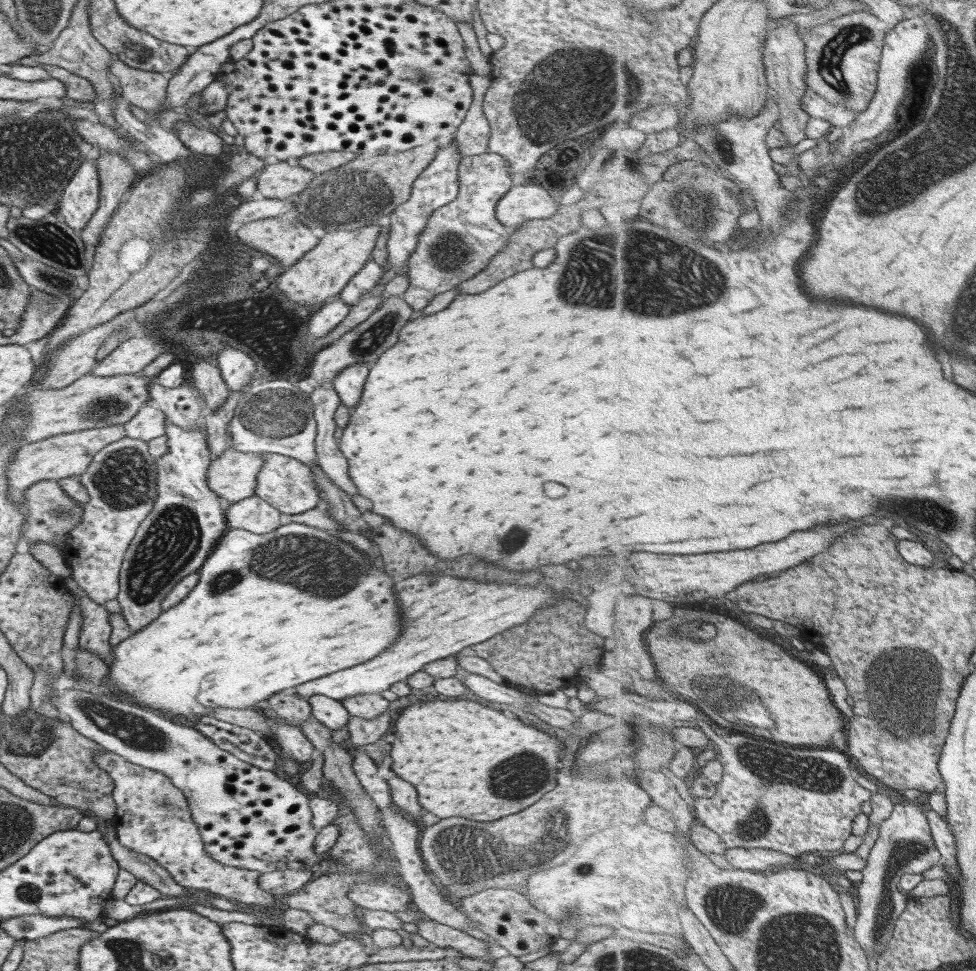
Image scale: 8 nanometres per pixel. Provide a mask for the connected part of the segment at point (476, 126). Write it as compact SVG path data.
M479 74L469 75L471 102L464 119L455 131L456 151L463 156L473 156L487 152L489 123L482 113L482 102L490 78Z

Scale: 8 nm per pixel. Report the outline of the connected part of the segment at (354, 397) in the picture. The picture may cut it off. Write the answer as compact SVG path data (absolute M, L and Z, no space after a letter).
M355 363L351 366L342 368L342 371L333 378L331 384L335 393L338 394L341 404L349 407L350 410L357 404L363 384L367 378L367 364Z

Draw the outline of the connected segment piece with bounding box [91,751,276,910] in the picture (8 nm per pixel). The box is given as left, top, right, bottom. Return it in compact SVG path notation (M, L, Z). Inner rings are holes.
M108 751L95 753L91 760L112 778L112 800L116 811L110 823L123 847L151 858L169 874L175 884L183 888L208 890L219 897L256 906L261 910L275 906L274 895L257 886L256 880L261 873L225 866L209 858L209 854L203 850L198 828L190 817L187 799L164 774L143 769Z

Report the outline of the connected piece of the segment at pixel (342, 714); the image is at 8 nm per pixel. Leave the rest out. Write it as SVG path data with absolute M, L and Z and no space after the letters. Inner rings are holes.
M314 694L306 699L310 706L310 716L329 731L343 729L348 723L348 712L340 701L327 698L323 694Z

